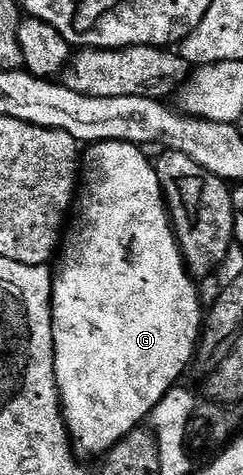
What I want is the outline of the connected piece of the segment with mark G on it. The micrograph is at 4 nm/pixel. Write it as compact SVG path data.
M102 140L99 144L89 145L81 153L80 183L77 185L72 211L68 216L68 227L61 237L62 261L58 264L58 272L56 268L53 273L54 293L50 299L50 309L54 323L54 377L58 383L58 398L62 401L62 416L66 420L66 428L70 431L73 447L83 457L101 457L121 442L129 432L139 427L143 423L142 419L145 421L151 415L154 407L168 394L170 388L182 380L181 376L185 374L190 359L195 359L196 349L200 344L200 333L203 331L204 305L198 301L199 285L186 271L186 261L183 260L178 240L174 237L174 226L170 223L166 199L162 197L162 187L154 164L142 152L145 151L137 144Z

